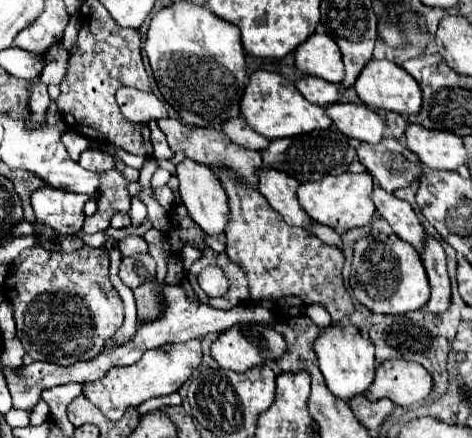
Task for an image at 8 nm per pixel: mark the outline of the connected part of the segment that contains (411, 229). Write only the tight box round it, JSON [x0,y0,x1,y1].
[372,187,426,251]

